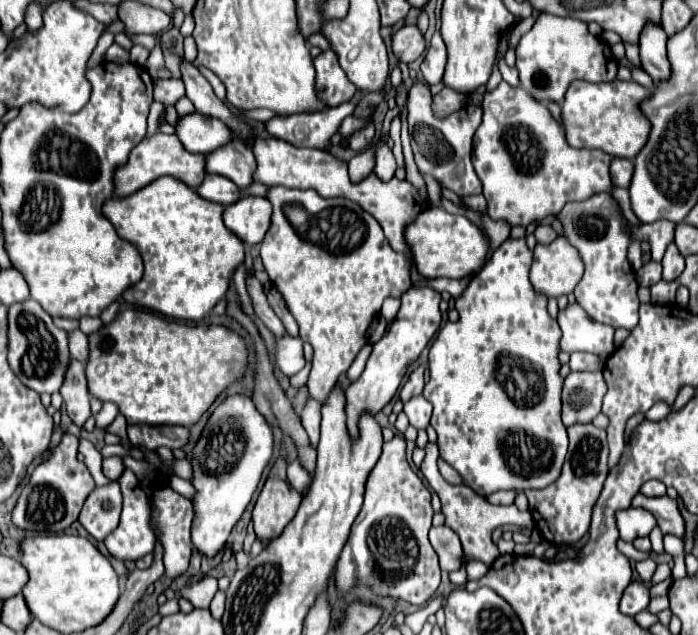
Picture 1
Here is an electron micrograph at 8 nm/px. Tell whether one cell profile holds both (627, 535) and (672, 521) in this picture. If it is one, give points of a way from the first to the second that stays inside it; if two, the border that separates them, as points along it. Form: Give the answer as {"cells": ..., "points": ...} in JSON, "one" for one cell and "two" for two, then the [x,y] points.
{"cells":"two","points":[[631,506],[635,508],[647,509],[648,511],[650,511],[650,513],[653,513],[657,519],[657,526]]}

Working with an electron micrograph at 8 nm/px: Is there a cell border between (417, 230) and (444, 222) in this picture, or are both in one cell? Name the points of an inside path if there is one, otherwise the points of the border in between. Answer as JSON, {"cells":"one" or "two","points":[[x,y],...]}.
{"cells":"one","points":[[420,223]]}

